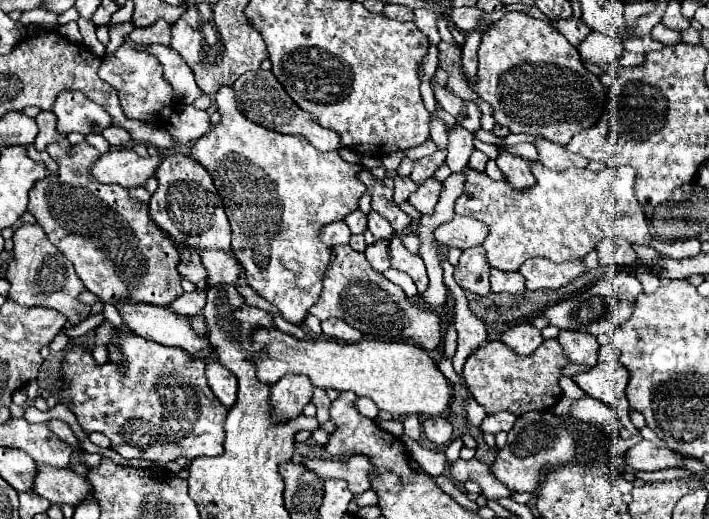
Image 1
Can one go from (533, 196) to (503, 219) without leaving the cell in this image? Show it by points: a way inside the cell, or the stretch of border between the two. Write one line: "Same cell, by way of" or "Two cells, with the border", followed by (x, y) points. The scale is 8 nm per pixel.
Same cell, by way of (522, 209)

